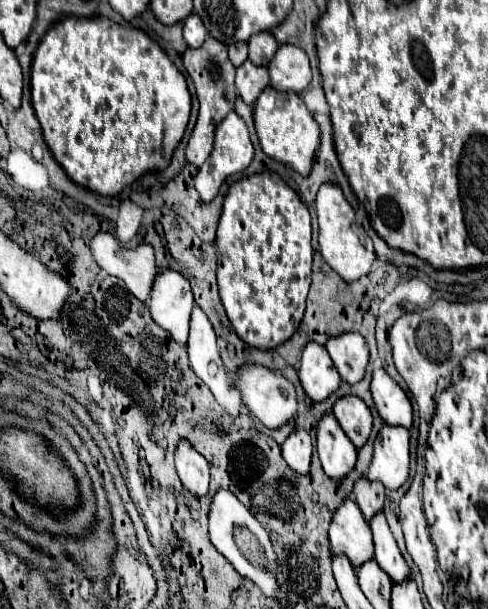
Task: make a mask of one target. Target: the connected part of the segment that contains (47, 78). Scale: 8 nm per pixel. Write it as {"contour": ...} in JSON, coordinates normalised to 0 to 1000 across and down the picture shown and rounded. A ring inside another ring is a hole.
{"contour":[[[141,26],[141,30],[129,30],[125,36],[117,36],[84,66],[72,92],[68,92],[68,105],[64,105],[64,171],[72,177],[72,187],[84,200],[84,210],[88,210],[88,223],[92,223],[92,233],[100,240],[100,246],[109,250],[113,263],[129,273],[129,279],[137,282],[137,289],[162,302],[162,305],[174,305],[199,319],[211,319],[211,322],[240,322],[260,302],[268,302],[285,286],[309,279],[318,273],[318,279],[326,276],[338,276],[363,233],[371,230],[375,217],[379,217],[379,207],[387,200],[387,184],[391,184],[391,154],[383,148],[383,135],[375,128],[375,122],[355,108],[355,102],[342,95],[342,89],[309,66],[301,62],[297,53],[289,49],[273,49],[268,59],[252,56],[252,49],[244,46],[244,39],[236,39],[232,33],[223,30],[154,30],[154,26]],[[318,250],[318,263],[314,259],[301,259],[301,253]]]}

